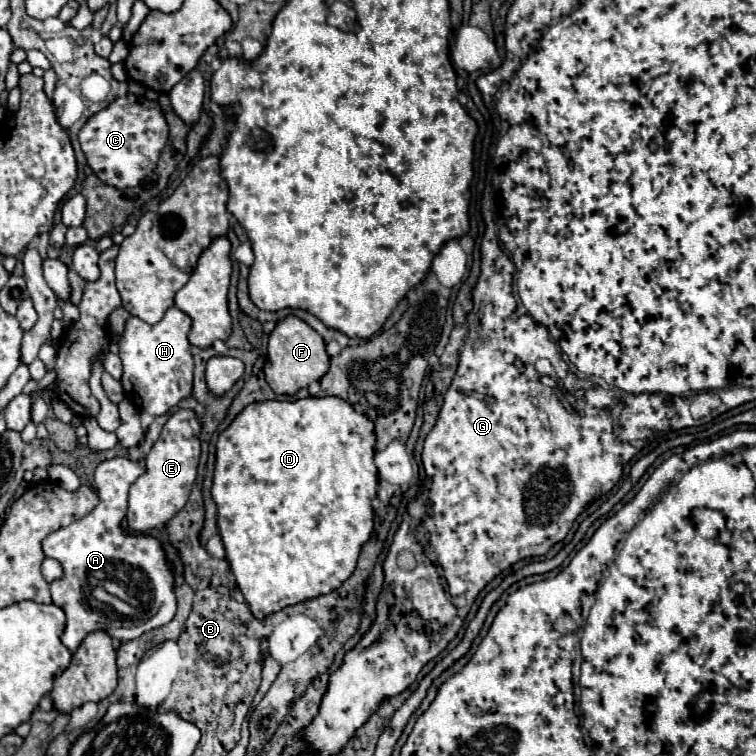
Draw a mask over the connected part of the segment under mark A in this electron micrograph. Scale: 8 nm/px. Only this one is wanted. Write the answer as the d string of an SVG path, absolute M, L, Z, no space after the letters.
M127 457L103 461L95 469L93 481L99 503L85 517L51 533L43 541L45 555L57 559L65 569L63 577L51 583L51 597L67 615L61 641L69 651L75 651L93 631L105 631L121 643L131 641L155 627L167 625L177 611L173 593L175 575L161 541L121 529L129 487L143 473L145 461L131 461Z

